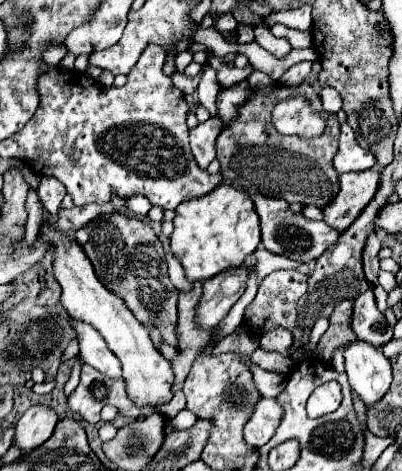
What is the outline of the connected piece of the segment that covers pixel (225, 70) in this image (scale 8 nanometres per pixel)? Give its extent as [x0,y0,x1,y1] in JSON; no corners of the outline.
[205,50,249,88]

